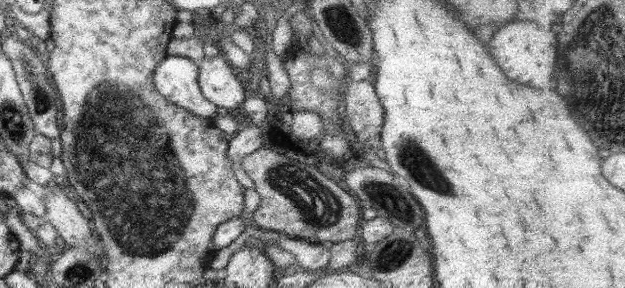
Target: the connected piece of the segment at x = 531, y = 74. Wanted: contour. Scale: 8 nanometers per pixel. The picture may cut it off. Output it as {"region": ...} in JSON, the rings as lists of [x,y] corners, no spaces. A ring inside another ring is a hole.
{"region":[[[514,20],[510,25],[500,27],[488,43],[488,55],[500,67],[502,75],[520,85],[530,85],[536,89],[554,89],[556,63],[558,63],[558,37],[552,26],[538,26],[530,21]]]}

